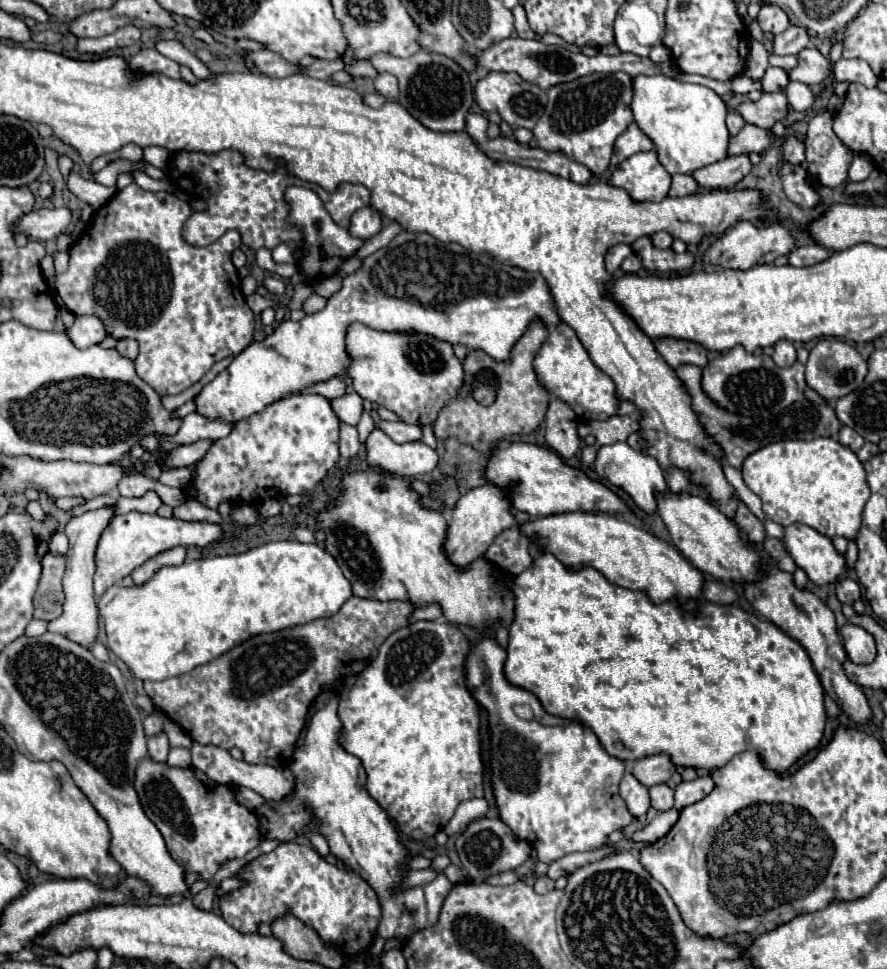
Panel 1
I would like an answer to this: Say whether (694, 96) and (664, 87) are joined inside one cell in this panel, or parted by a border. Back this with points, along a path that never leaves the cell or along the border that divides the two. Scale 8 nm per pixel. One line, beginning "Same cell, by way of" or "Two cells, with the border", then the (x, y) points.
Same cell, by way of (671, 83)

